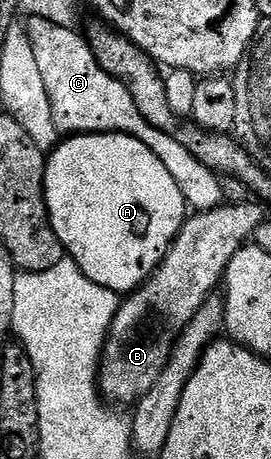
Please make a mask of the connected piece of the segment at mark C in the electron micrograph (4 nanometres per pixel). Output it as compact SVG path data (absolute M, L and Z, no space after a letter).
M32 19L26 23L26 32L34 46L44 89L48 89L48 101L52 101L52 121L56 121L58 132L66 137L112 134L136 137L144 141L144 145L160 157L164 169L172 173L172 181L180 185L187 208L200 212L223 206L222 179L218 172L192 157L174 135L156 129L156 125L150 125L144 119L144 113L136 107L130 90L98 64L89 42L83 36L81 39L77 30L60 29L60 25L52 25L52 21Z

